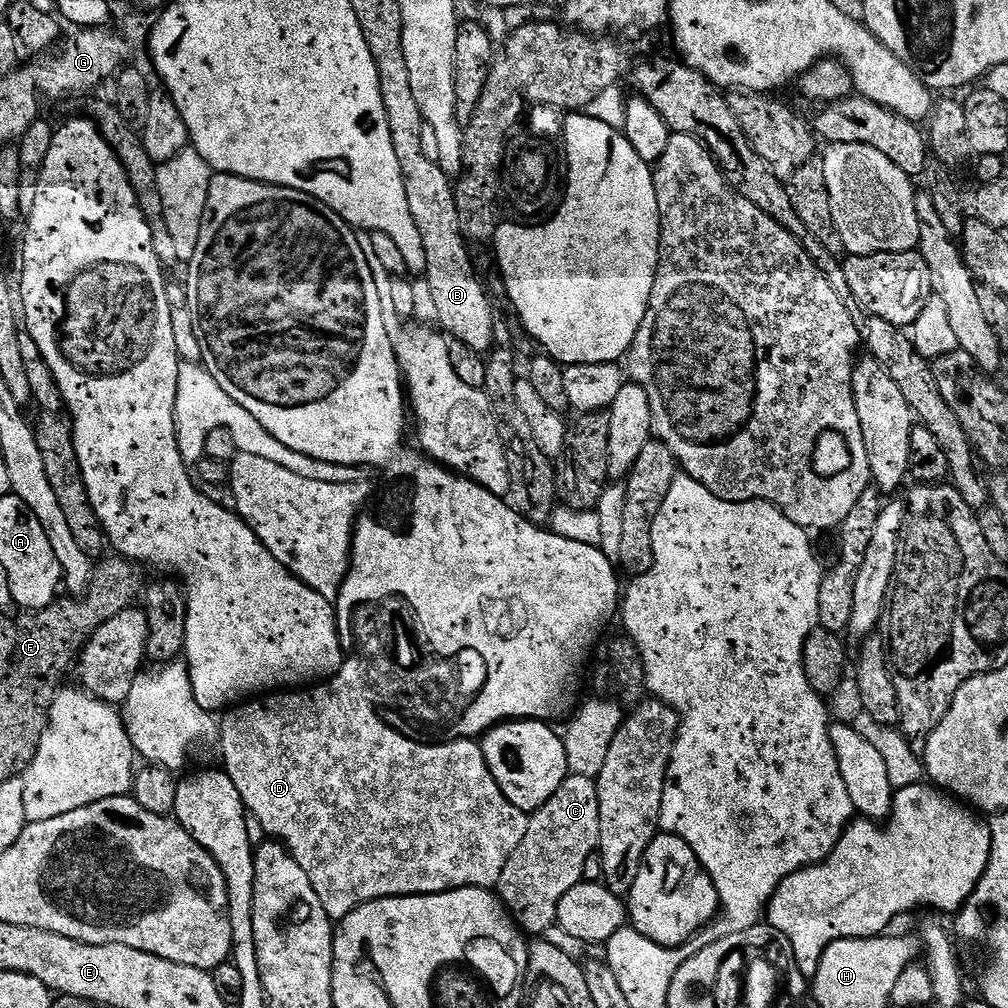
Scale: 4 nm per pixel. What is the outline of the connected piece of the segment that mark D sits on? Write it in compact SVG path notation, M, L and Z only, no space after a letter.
M352 658L345 659L336 675L329 676L315 686L304 686L299 690L277 690L259 698L245 699L227 709L222 719L218 724L218 745L220 744L220 752L224 755L223 771L228 773L234 786L238 786L238 794L245 809L254 818L258 818L265 837L283 844L294 862L298 862L298 866L306 870L306 878L310 878L310 886L314 886L314 894L318 894L322 910L326 910L333 921L343 920L358 906L391 896L429 896L439 892L453 892L455 888L495 889L502 878L502 870L506 870L506 862L510 862L510 854L514 854L514 850L518 850L522 843L522 838L526 838L529 813L514 806L506 798L506 794L502 794L494 774L490 774L486 766L483 747L475 739L430 744L405 734L399 728L390 727L387 719L376 713L376 708L368 697L364 672L360 669L359 662Z

